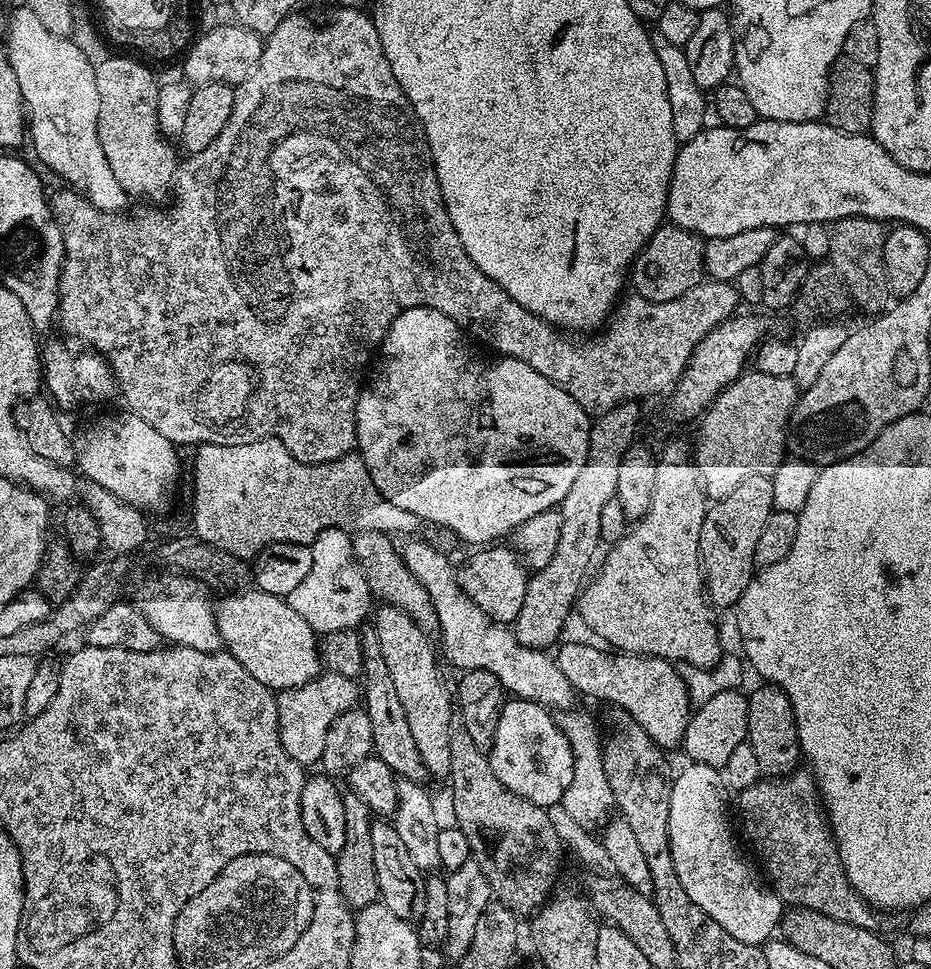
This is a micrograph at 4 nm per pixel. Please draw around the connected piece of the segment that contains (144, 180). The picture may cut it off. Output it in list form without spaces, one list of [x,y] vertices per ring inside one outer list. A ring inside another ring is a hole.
[[[110,56],[95,65],[98,142],[102,142],[102,154],[106,154],[106,162],[110,162],[110,170],[114,170],[114,178],[118,178],[125,192],[156,192],[163,184],[165,187],[174,175],[174,159],[156,141],[158,80],[152,77],[147,63],[139,59],[127,60],[124,56]]]

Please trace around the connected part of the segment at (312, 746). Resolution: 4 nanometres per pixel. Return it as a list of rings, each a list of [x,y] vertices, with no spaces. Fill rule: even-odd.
[[[324,672],[316,679],[308,680],[296,688],[282,688],[275,693],[280,745],[294,763],[309,766],[308,764],[316,764],[321,759],[327,731],[346,708],[344,684],[345,677]]]

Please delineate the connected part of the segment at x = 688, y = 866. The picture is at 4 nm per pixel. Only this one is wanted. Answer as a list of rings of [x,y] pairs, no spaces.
[[[697,764],[687,765],[677,774],[676,780],[671,781],[672,793],[670,802],[670,818],[668,819],[668,836],[674,849],[676,873],[680,875],[682,886],[694,904],[714,918],[720,926],[725,928],[734,938],[747,944],[763,946],[773,939],[782,915],[782,901],[775,891],[763,879],[756,877],[756,872],[740,857],[740,848],[732,837],[732,828],[728,825],[728,808],[724,805],[724,796],[720,793],[722,776],[717,769]]]

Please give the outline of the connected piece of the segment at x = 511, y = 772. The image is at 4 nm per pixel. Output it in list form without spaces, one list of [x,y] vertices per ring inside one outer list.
[[[505,699],[496,727],[491,733],[492,752],[490,750],[487,753],[487,759],[490,770],[505,791],[512,792],[540,808],[549,809],[553,804],[561,803],[564,792],[570,784],[573,757],[565,731],[556,724],[553,713],[548,713],[542,705],[544,704],[535,700]]]

